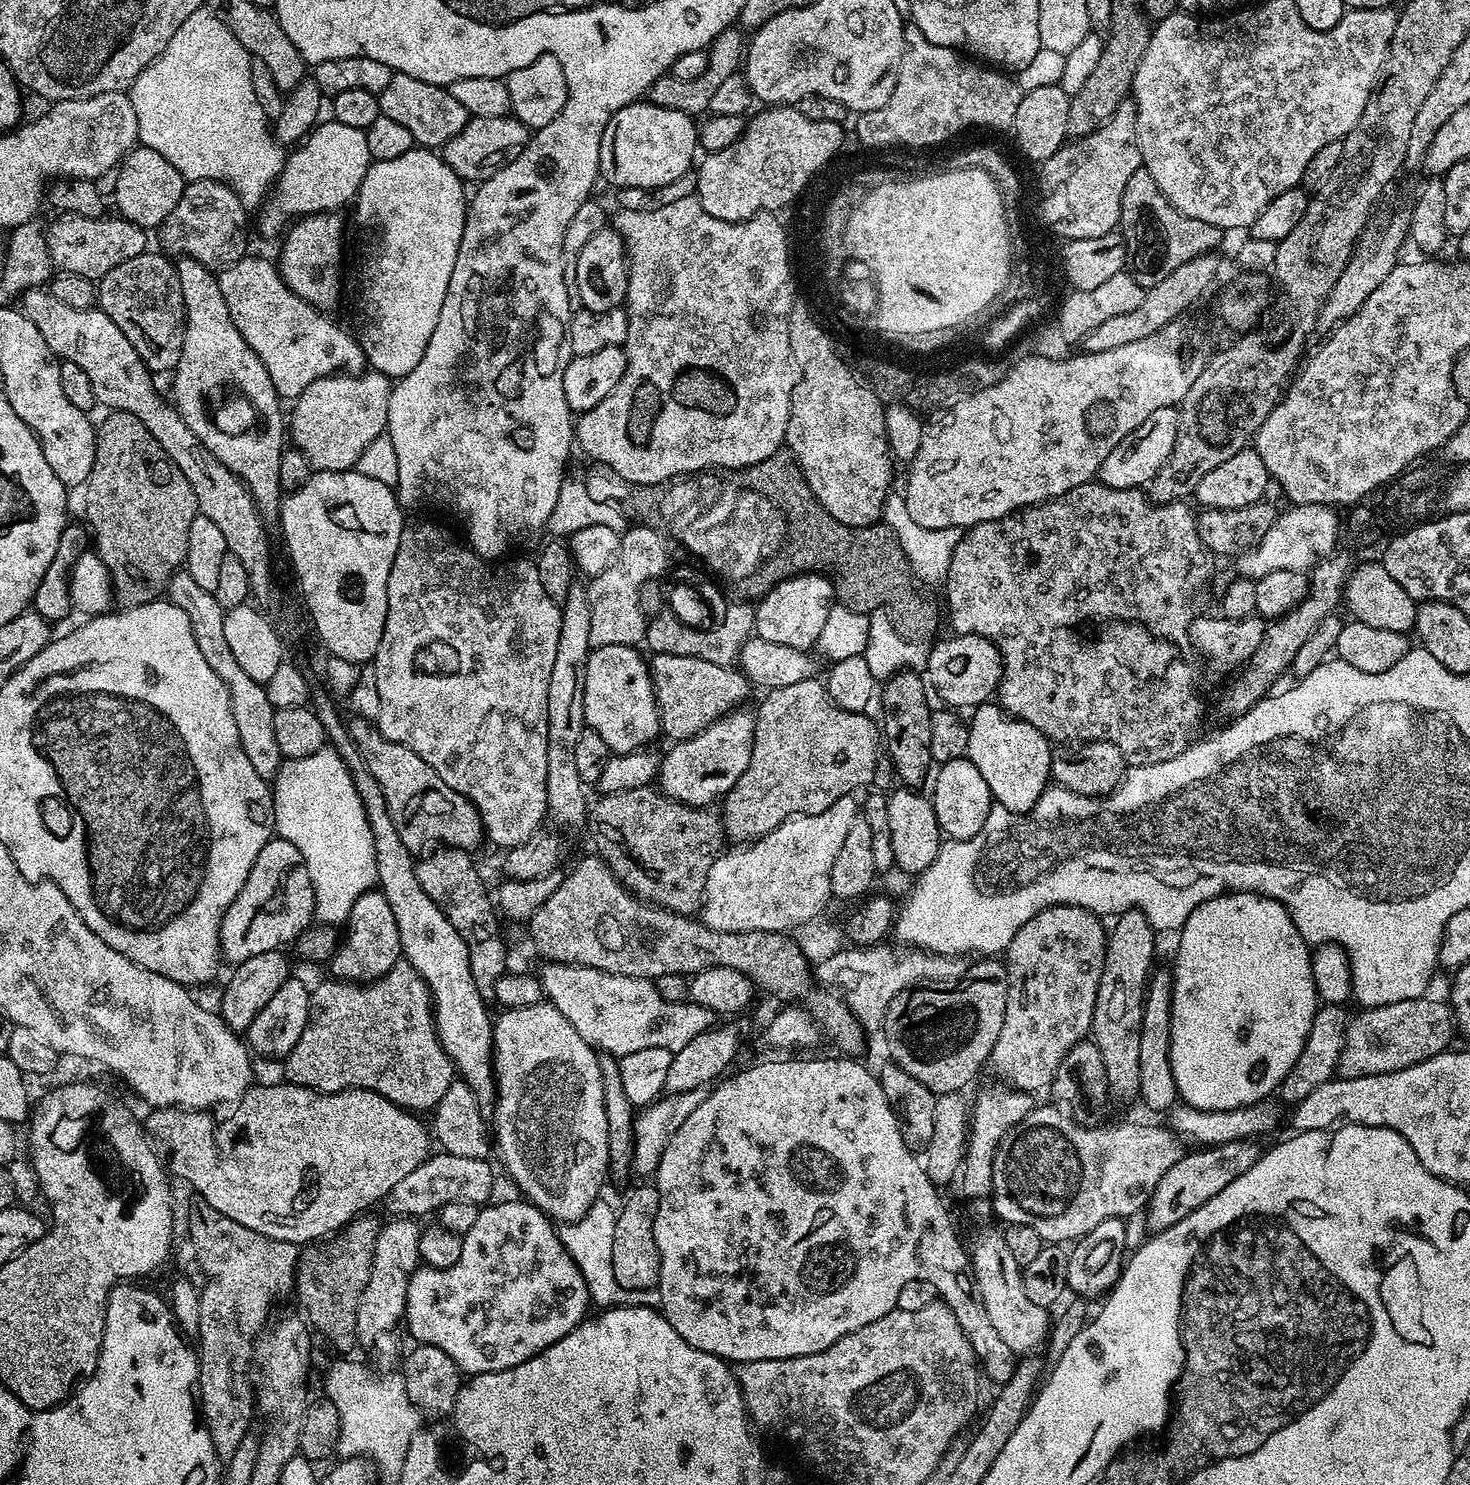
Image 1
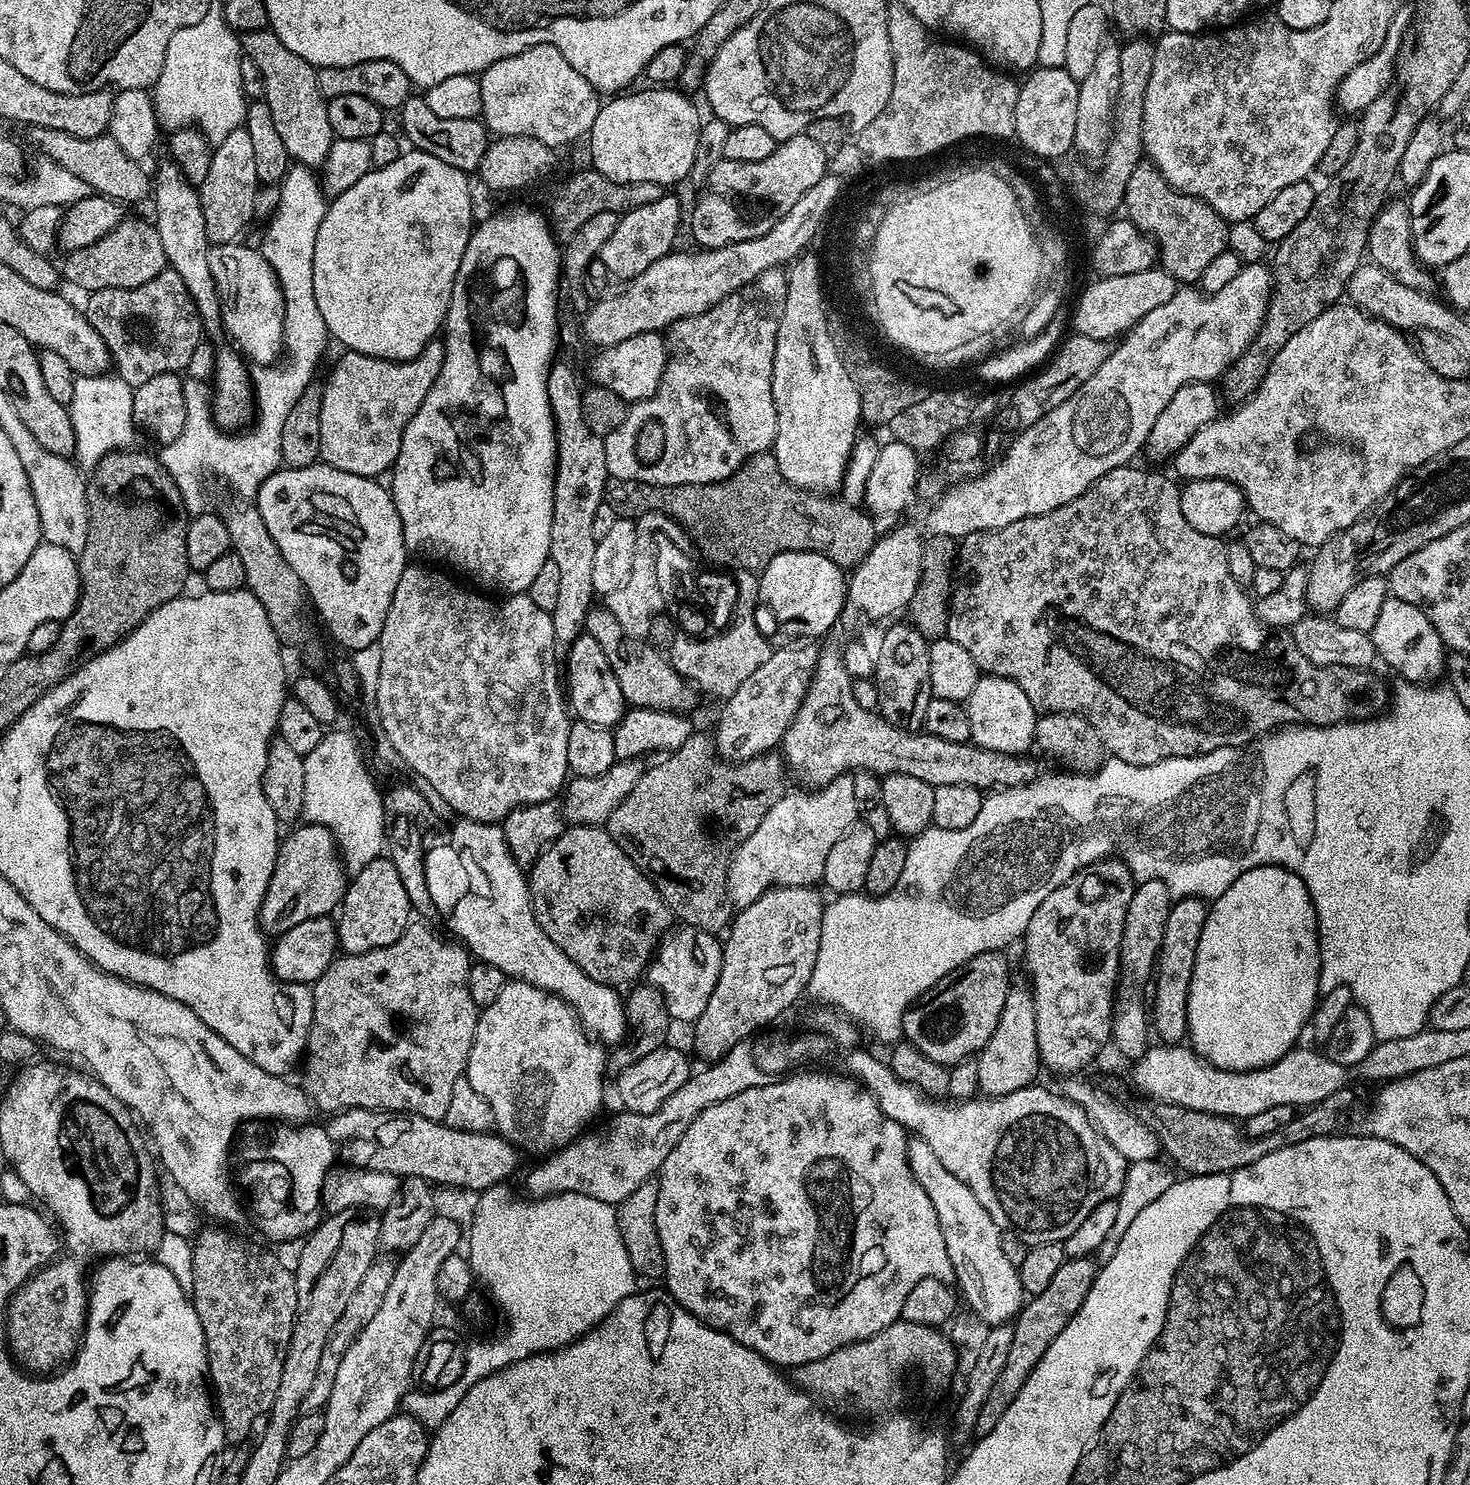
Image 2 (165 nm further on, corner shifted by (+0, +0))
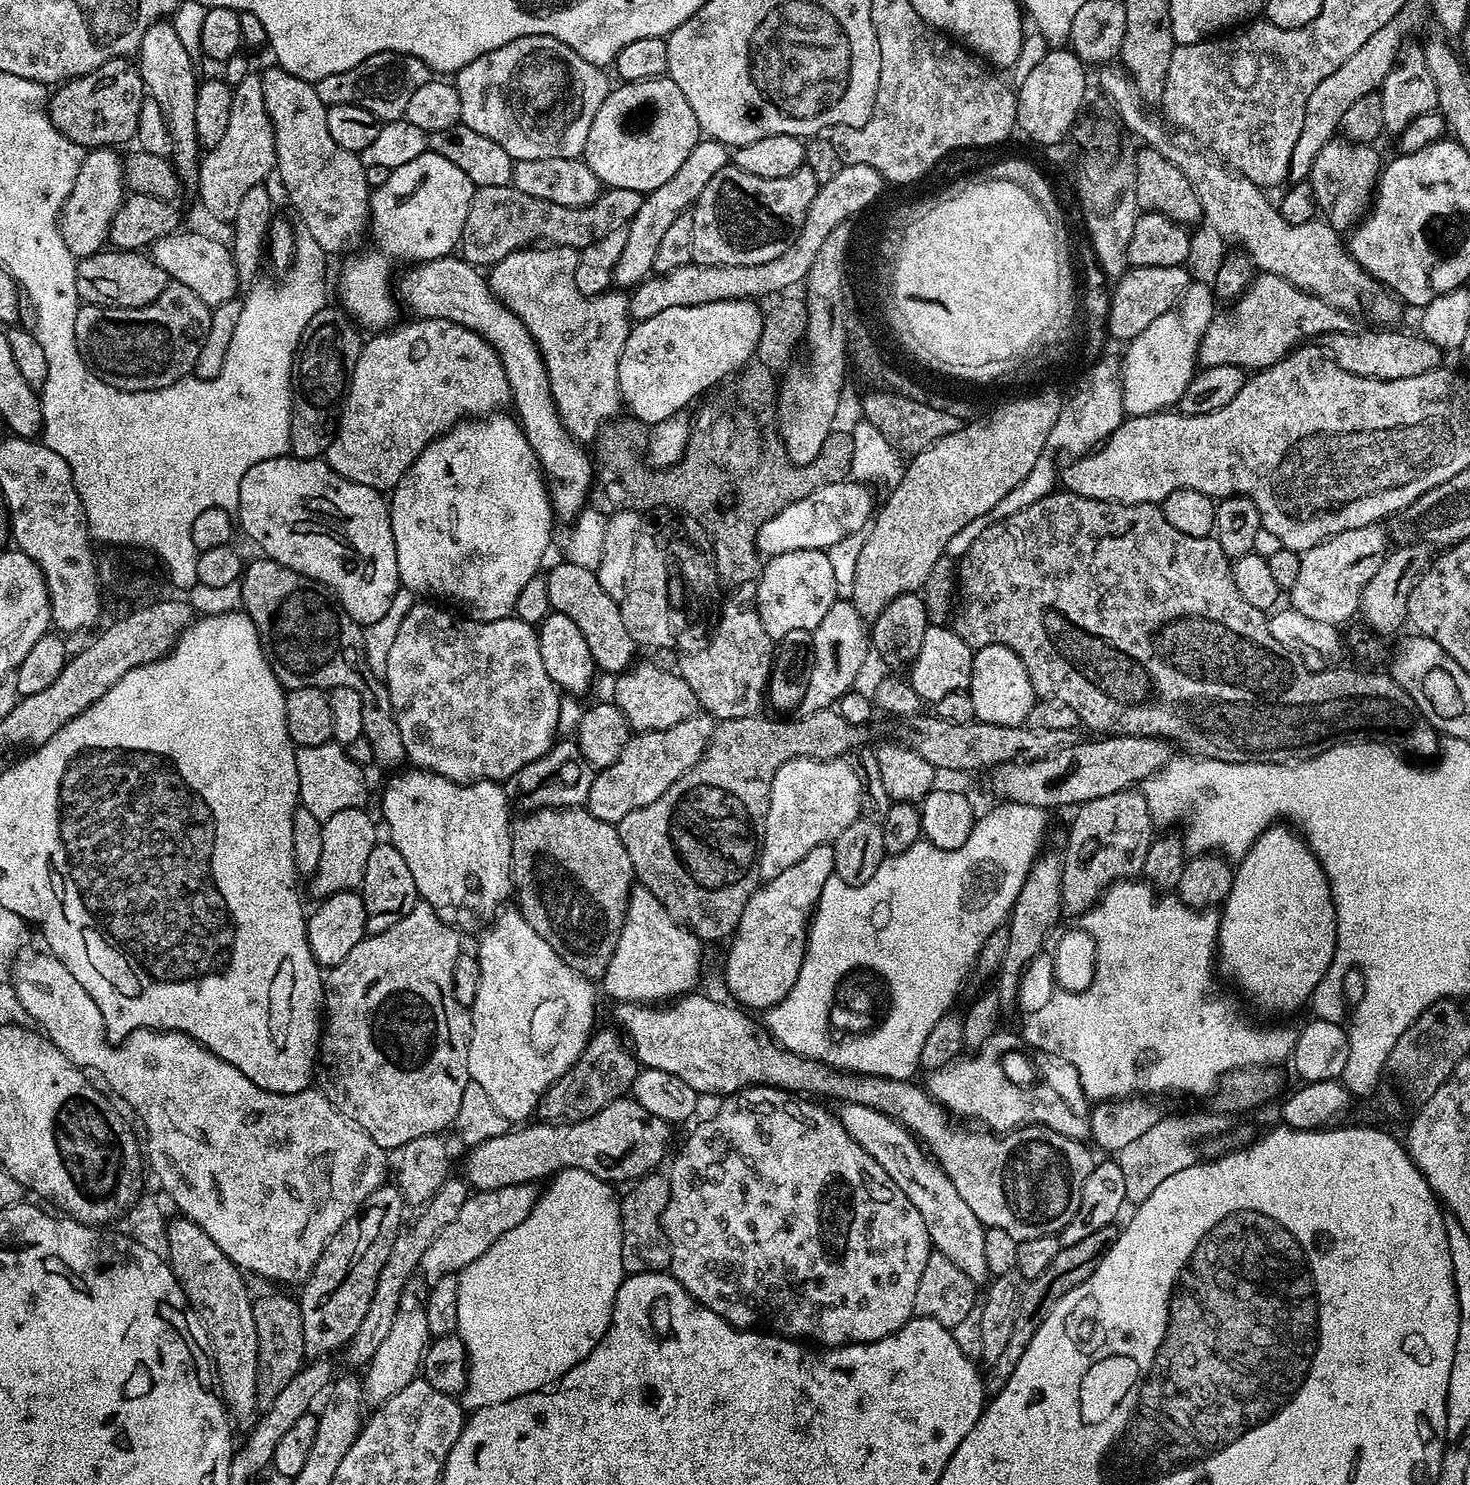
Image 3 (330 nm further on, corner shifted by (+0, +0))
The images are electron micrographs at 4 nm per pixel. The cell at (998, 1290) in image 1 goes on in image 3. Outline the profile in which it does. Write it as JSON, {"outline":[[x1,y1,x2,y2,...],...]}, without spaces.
{"outline":[[841,1103,839,1108,838,1115,846,1134,850,1134,850,1138,854,1138,854,1142,858,1142,858,1146,862,1146,862,1150,866,1150,866,1154,870,1154,870,1158,874,1158,874,1162,878,1162,890,1178,894,1178,894,1182,898,1182,898,1190,902,1190,902,1194,906,1194,906,1198,917,1207,933,1247,946,1254,972,1281,983,1283,989,1277,985,1226,975,1217,974,1210,959,1197,953,1180,899,1120,861,1104]]}

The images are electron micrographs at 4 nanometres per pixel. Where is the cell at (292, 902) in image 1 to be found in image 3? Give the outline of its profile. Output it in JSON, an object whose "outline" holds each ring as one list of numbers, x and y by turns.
{"outline":[[363,808,339,810,322,824,322,859,318,870,310,877,312,892,316,898,327,898,336,892,350,892,359,889,366,874,366,862,370,850,378,843,376,824]]}

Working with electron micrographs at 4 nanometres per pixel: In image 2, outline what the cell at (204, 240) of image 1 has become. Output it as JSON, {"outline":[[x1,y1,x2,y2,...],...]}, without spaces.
{"outline":[[241,126,238,130,230,130,230,134,226,134,226,138,222,138,222,142,215,145,212,157,210,158,210,170,206,170,206,178,198,185,200,201,202,202,202,218,206,218,206,234,212,244,230,244,241,239,240,231,247,226,248,219,253,219,256,210,256,194,261,184,258,174,255,173,253,144,250,136,247,134,246,128]]}

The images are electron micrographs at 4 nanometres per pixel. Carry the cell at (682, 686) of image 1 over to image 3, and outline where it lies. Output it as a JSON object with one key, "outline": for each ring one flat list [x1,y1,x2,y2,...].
{"outline":[[571,562,563,563,554,565,546,572,552,611,566,614,566,618,570,618,570,622,574,622,578,630,582,630,582,638,586,638,586,646,590,646,590,654,601,673,627,672,637,659,638,646,634,638,630,638,626,626,622,626,619,603,614,598,610,598,606,590,602,590,593,569]]}

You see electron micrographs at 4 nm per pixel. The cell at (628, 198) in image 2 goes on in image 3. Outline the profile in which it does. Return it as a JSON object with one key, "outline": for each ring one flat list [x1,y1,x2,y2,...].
{"outline":[[482,186,473,191,470,214,466,214,466,226,462,226,458,252,465,262,484,270,502,262,506,254,541,242,557,248,583,250,590,246,590,242,602,238,602,234,610,234,610,230,628,225,634,214,642,210,644,197,645,193,638,190,605,187,590,206,571,208,534,198,534,194,522,194,522,190,511,186]]}

